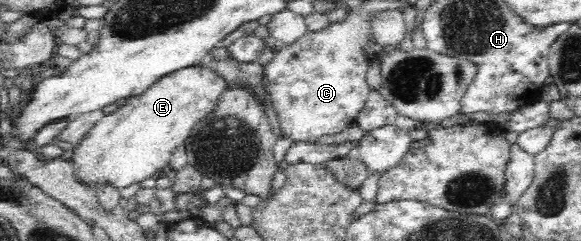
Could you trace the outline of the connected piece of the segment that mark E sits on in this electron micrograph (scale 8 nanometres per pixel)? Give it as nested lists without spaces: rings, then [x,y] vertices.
[[[197,65],[184,67],[164,75],[141,95],[127,99],[125,105],[101,118],[86,136],[68,153],[68,159],[73,164],[73,174],[78,182],[96,192],[101,186],[125,189],[137,185],[145,179],[153,178],[157,171],[164,171],[170,164],[173,153],[185,143],[193,127],[213,113],[221,95],[227,91],[228,83],[224,77],[211,69]]]

